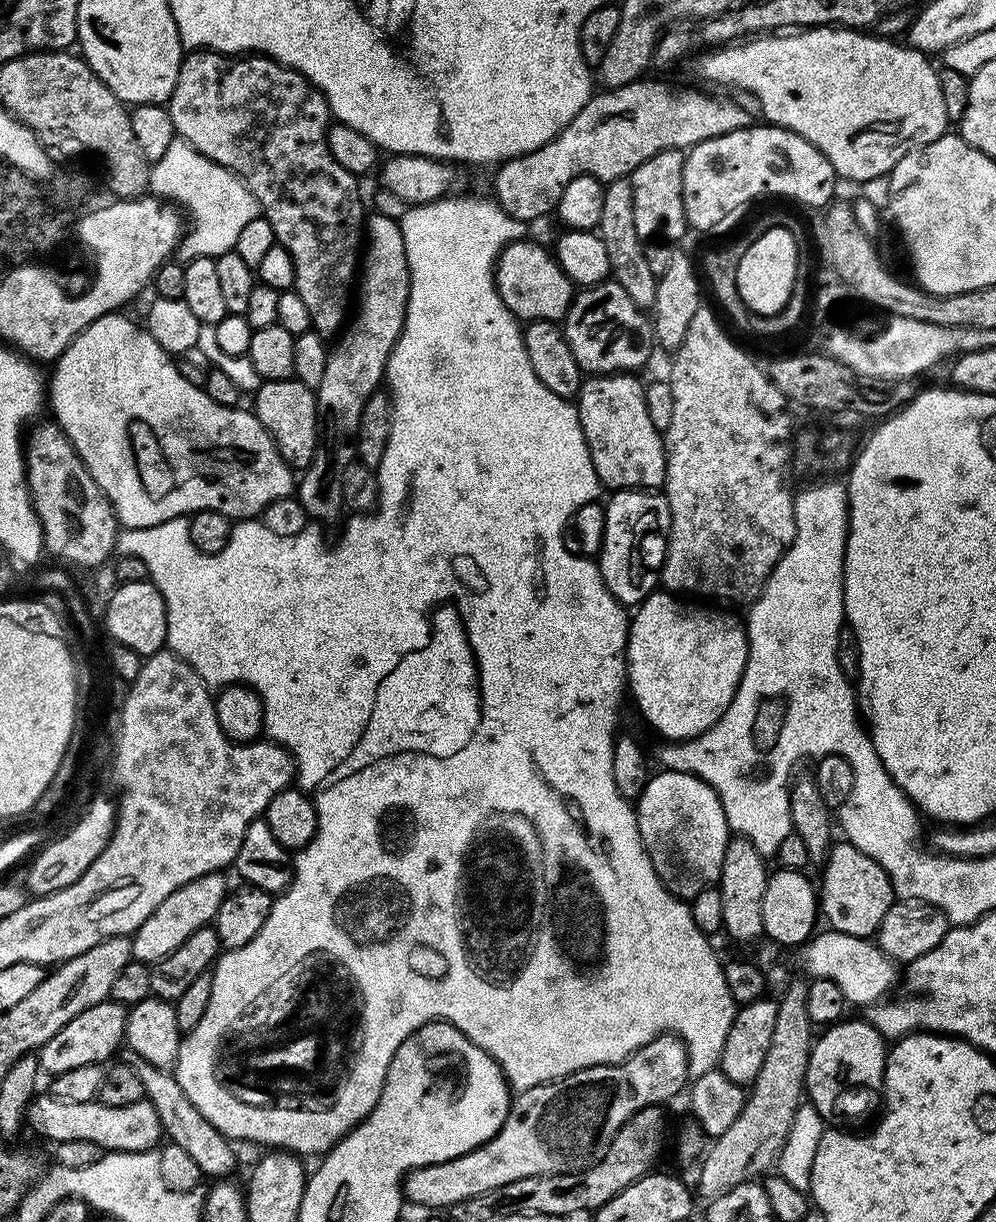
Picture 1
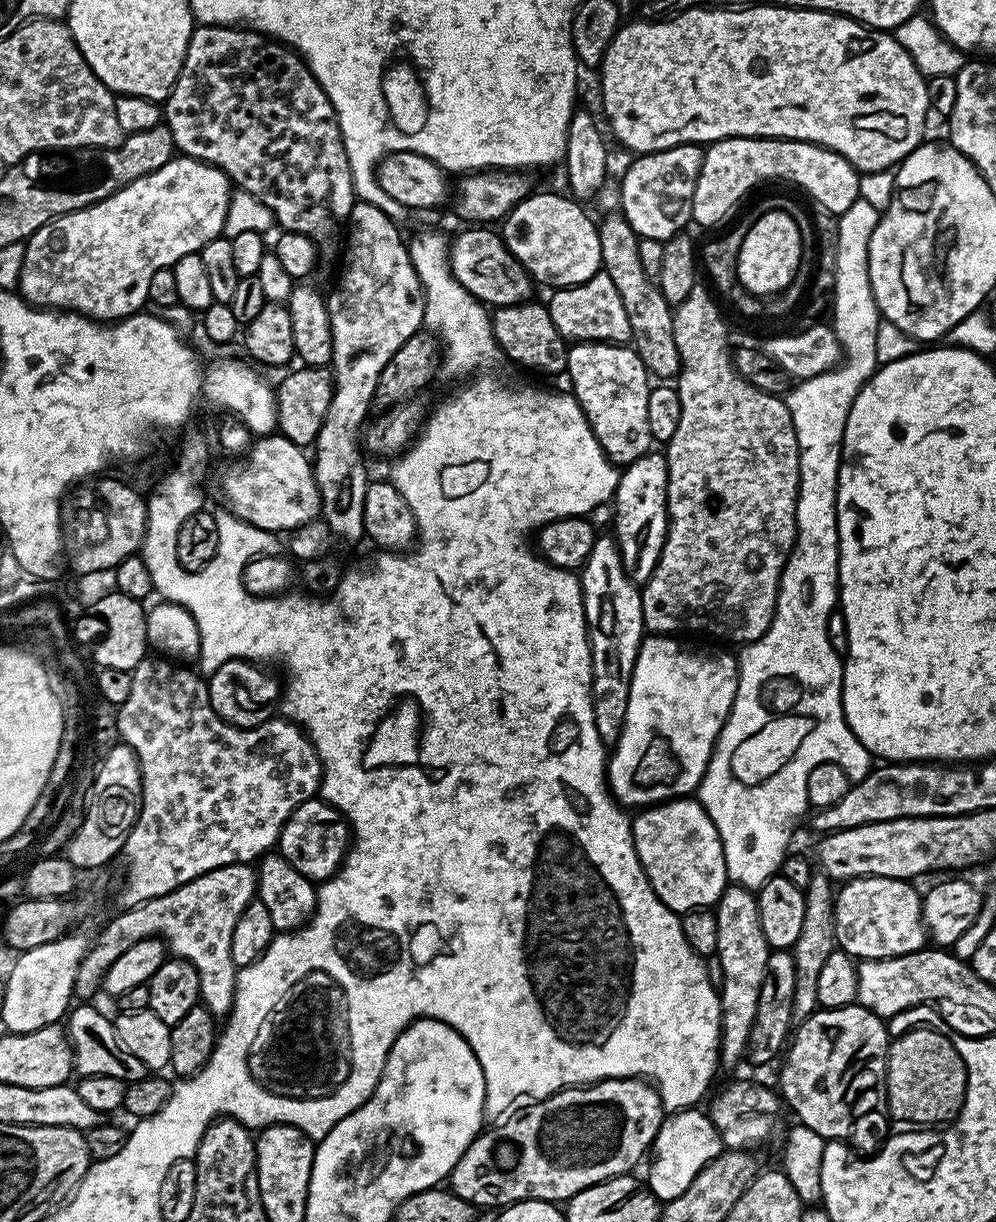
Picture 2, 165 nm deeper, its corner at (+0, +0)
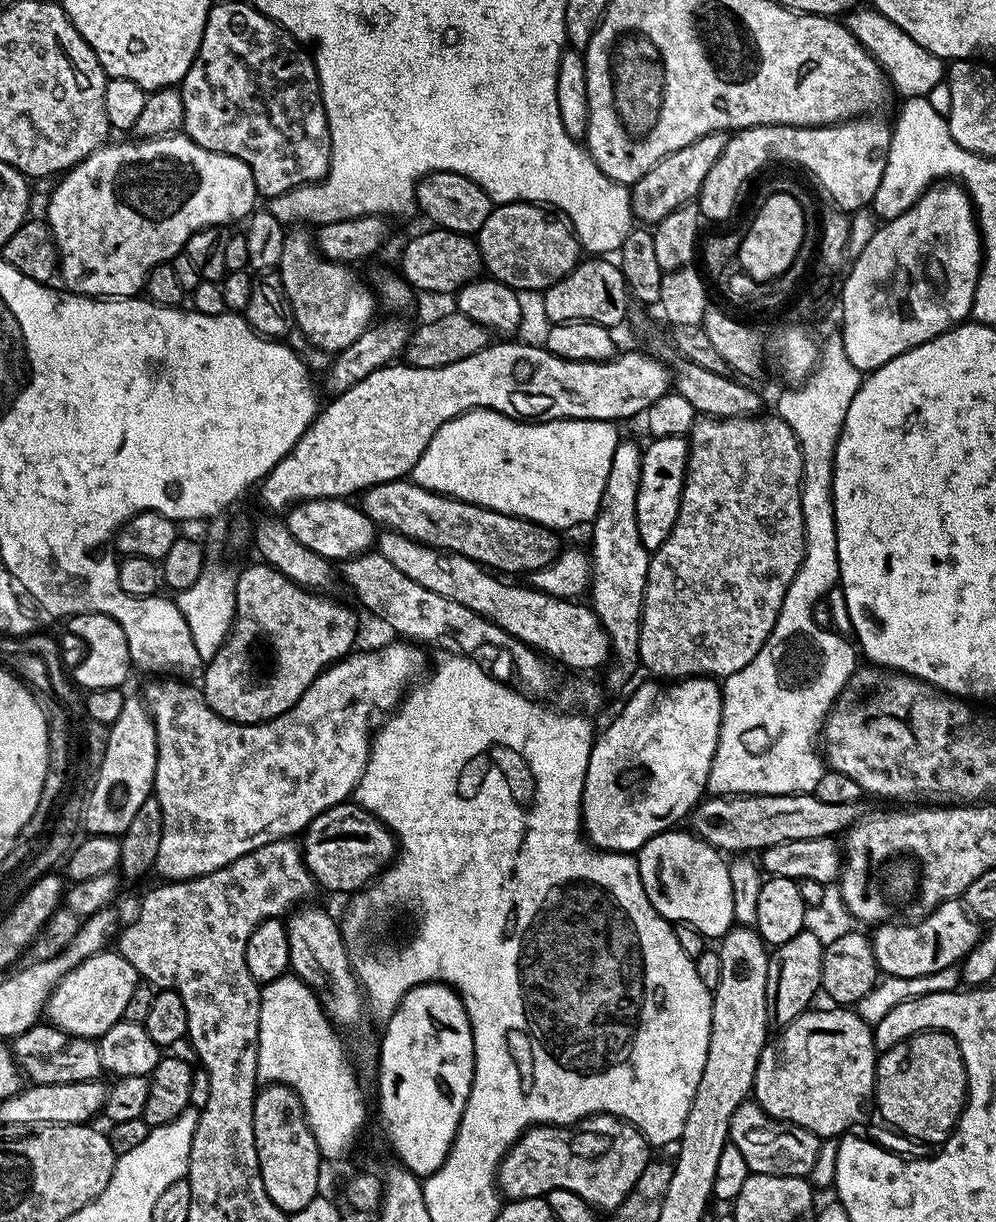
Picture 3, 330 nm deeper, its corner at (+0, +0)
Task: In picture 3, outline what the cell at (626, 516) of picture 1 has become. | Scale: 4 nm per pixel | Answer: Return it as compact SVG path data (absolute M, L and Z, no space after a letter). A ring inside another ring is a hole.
M683 436L670 438L655 438L649 448L643 449L642 476L638 486L638 538L642 538L642 546L646 546L649 553L657 552L666 542L674 522L678 518L680 499L684 489L684 473L688 470L688 440Z

